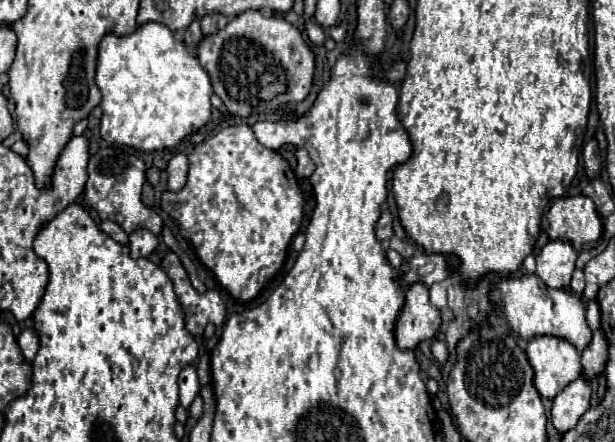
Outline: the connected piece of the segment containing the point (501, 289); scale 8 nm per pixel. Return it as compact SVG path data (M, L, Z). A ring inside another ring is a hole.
M537 275L509 277L491 289L491 301L497 303L499 311L507 317L515 335L533 339L539 335L553 335L569 341L579 351L591 343L591 329L585 319L585 305L579 295L569 289L551 289Z

